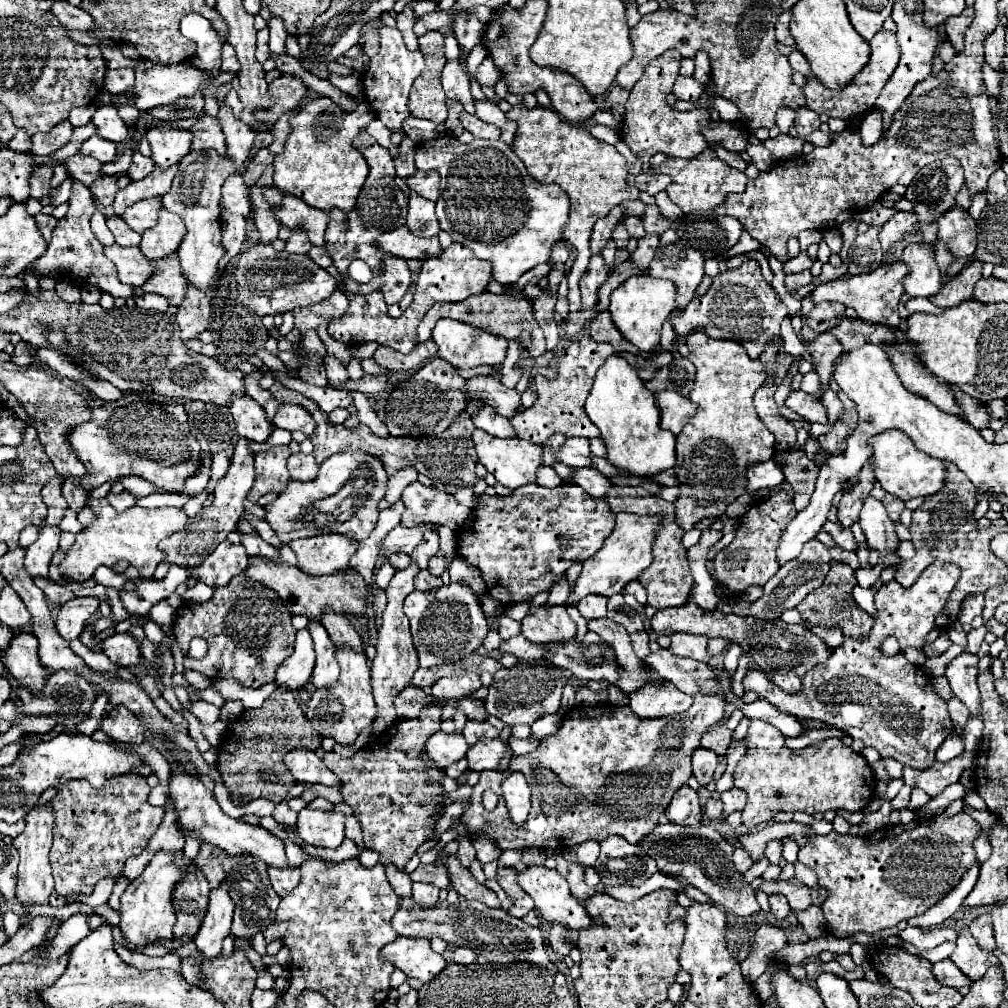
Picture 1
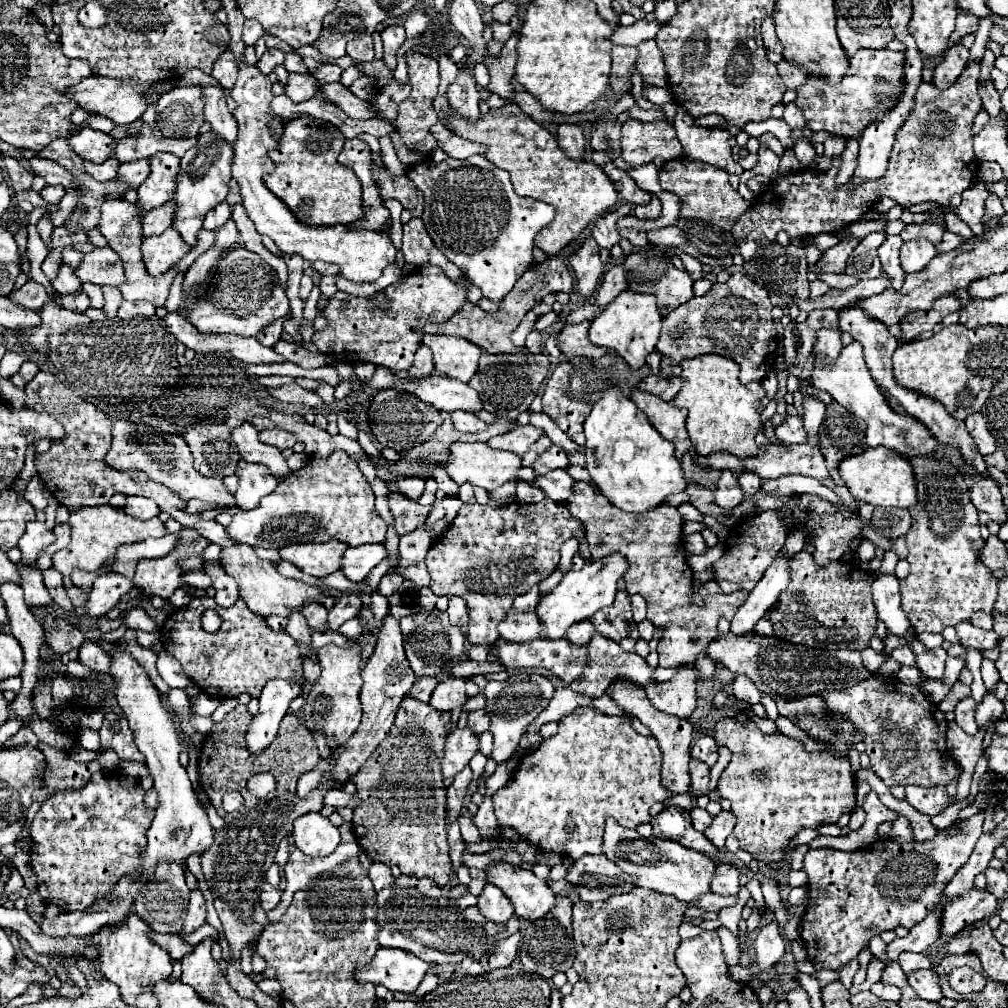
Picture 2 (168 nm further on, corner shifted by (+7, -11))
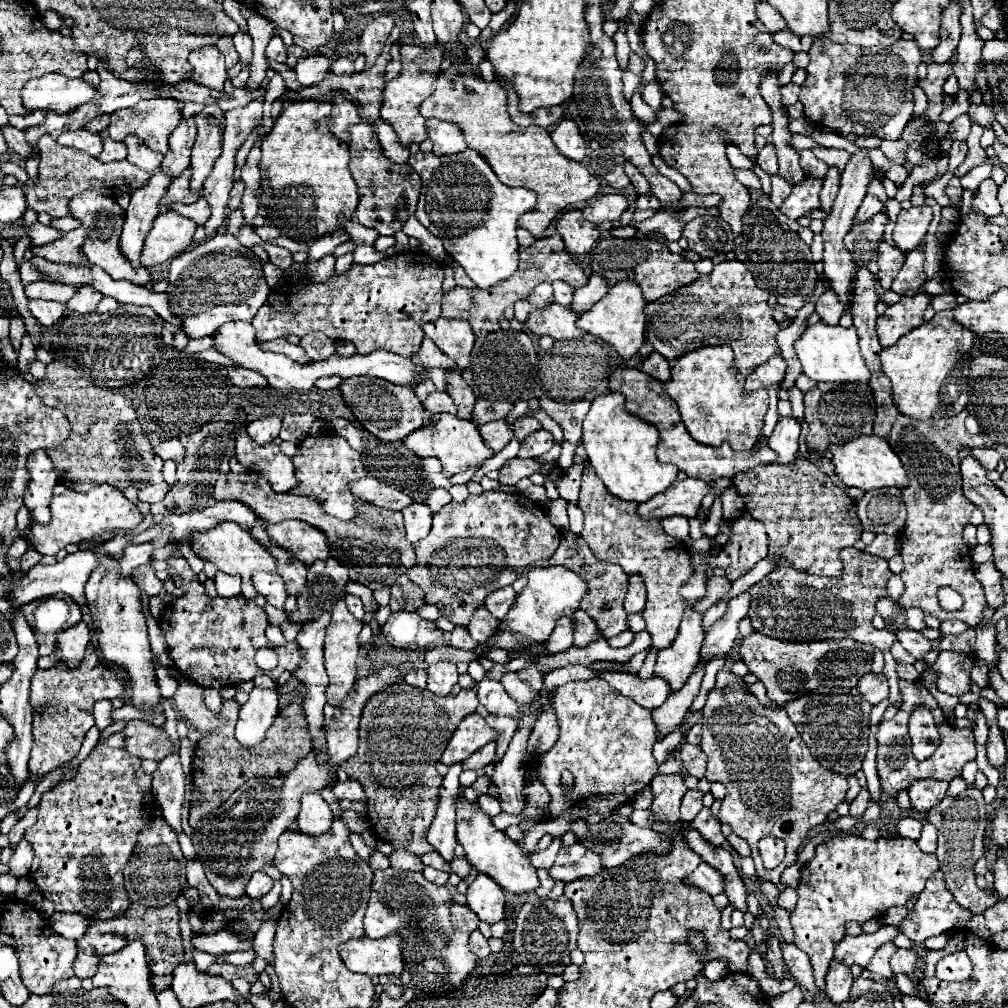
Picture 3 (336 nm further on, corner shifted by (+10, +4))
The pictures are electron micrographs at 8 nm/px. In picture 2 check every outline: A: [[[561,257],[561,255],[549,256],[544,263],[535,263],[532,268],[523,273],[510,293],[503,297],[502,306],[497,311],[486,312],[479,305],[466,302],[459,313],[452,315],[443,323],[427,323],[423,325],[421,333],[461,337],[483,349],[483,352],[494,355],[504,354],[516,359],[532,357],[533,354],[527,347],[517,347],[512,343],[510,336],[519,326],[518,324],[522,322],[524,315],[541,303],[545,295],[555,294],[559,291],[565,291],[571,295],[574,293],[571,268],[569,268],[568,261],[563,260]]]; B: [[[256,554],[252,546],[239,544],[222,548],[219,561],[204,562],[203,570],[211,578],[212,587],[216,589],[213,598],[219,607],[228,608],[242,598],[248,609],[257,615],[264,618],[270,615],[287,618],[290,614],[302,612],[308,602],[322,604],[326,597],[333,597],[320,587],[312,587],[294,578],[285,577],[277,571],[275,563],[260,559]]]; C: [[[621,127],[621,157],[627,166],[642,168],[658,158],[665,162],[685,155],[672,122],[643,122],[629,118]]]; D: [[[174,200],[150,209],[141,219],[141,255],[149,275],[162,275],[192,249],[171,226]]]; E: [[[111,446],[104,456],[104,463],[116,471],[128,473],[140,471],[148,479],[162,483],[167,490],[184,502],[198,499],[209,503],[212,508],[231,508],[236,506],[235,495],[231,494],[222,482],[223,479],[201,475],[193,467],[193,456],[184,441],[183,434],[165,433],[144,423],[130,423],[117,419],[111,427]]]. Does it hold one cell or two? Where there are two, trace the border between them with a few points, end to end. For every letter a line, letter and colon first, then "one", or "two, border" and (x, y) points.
A: one
B: two, border (220, 560), (224, 570), (237, 585), (240, 597)
C: one
D: two, border (171, 226), (159, 234), (143, 236)
E: one

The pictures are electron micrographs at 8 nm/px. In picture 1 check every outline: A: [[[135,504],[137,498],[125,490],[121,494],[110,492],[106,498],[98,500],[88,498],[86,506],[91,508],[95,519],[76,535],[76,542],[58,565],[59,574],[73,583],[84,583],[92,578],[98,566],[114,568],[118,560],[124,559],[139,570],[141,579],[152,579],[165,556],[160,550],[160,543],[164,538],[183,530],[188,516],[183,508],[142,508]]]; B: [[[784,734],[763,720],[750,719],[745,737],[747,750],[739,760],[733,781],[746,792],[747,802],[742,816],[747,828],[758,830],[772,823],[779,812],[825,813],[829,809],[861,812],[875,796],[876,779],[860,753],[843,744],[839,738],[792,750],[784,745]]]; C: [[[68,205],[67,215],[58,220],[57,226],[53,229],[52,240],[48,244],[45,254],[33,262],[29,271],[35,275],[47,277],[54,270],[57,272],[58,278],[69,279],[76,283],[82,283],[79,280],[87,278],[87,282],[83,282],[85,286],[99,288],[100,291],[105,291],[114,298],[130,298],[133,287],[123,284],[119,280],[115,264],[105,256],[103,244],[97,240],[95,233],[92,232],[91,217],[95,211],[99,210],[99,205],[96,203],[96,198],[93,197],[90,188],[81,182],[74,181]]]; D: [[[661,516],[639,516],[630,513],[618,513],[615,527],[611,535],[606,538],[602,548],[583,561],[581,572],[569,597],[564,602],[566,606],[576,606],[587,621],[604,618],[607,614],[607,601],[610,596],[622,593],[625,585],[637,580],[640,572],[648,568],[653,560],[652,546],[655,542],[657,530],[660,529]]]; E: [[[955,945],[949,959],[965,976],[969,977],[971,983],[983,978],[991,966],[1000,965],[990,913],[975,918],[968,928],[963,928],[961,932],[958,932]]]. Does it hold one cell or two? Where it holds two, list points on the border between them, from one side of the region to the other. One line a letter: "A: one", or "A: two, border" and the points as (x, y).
A: two, border (105, 499), (118, 511), (135, 505)
B: one
C: one
D: two, border (608, 598), (591, 593), (586, 595), (576, 606)
E: two, border (968, 927), (979, 946), (989, 952), (996, 952)

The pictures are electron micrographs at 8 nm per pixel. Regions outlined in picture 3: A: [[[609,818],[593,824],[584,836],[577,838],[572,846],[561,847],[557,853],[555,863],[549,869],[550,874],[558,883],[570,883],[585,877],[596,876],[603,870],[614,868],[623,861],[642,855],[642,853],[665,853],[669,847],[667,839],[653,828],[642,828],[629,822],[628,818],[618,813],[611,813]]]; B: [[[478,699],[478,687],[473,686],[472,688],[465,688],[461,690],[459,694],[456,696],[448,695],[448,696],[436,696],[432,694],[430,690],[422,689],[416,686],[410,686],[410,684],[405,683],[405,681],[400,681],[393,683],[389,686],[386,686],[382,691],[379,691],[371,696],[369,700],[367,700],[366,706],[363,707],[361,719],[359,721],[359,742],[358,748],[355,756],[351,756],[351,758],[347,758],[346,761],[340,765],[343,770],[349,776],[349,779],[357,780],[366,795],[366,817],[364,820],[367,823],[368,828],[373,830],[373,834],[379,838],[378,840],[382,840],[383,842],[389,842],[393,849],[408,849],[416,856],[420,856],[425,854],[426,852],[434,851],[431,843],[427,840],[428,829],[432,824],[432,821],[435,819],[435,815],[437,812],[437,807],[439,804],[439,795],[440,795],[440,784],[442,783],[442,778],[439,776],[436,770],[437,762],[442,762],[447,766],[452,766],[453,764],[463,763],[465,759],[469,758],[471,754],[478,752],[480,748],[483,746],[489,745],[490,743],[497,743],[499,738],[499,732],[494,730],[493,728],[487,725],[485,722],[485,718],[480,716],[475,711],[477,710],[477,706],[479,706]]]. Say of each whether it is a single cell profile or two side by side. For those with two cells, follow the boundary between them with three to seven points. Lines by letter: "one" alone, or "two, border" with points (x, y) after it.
A: two, border (576, 843), (590, 848), (598, 856), (599, 864), (603, 869)
B: two, border (476, 713), (468, 715), (456, 727), (440, 755), (440, 760)

